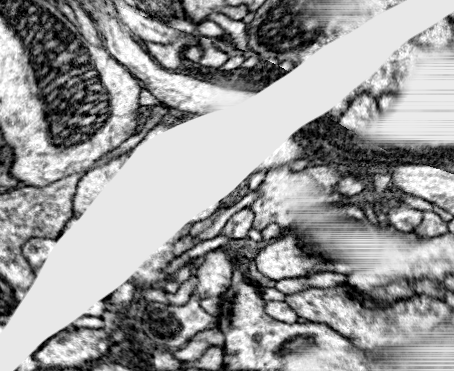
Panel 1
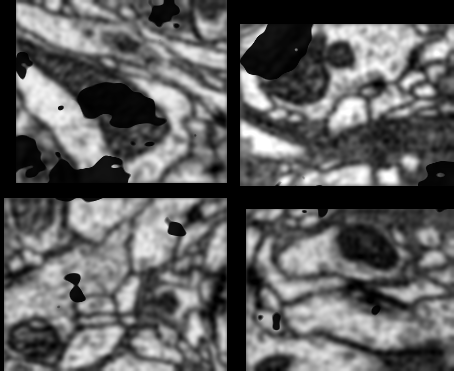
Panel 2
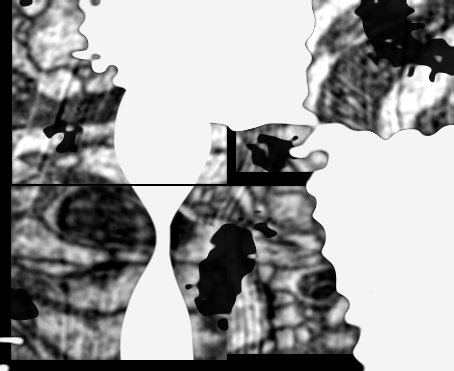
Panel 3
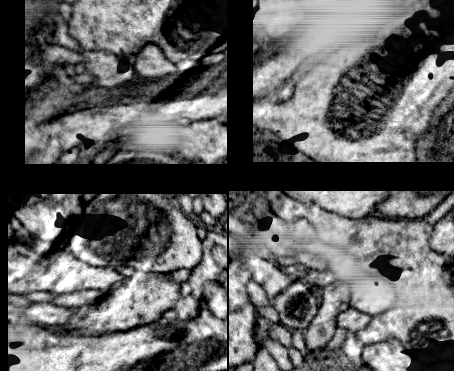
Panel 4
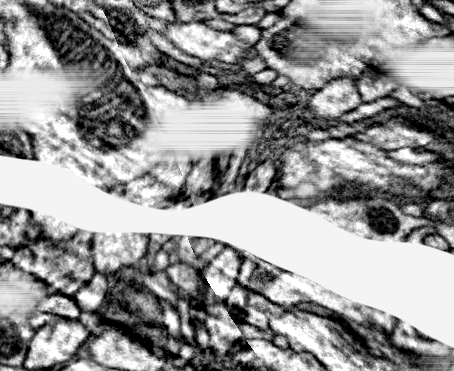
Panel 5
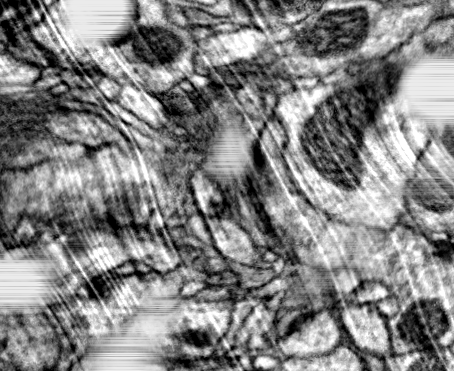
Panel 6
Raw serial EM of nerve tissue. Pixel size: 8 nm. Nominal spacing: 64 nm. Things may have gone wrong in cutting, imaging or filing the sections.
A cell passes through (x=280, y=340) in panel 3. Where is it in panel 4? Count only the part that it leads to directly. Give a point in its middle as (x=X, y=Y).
(x=265, y=368)

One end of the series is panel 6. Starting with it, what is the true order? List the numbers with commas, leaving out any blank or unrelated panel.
6, 5, 2, 1, 3, 4

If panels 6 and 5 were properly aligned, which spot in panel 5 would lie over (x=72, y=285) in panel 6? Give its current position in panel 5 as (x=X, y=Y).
(x=384, y=347)

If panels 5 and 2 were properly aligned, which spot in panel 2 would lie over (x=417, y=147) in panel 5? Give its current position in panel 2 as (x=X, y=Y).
(x=412, y=165)

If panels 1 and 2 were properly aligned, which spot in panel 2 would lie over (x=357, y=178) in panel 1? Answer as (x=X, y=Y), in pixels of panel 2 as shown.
(x=385, y=174)

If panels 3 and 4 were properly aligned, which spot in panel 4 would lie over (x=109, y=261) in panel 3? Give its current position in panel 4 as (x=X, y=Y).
(x=115, y=280)

